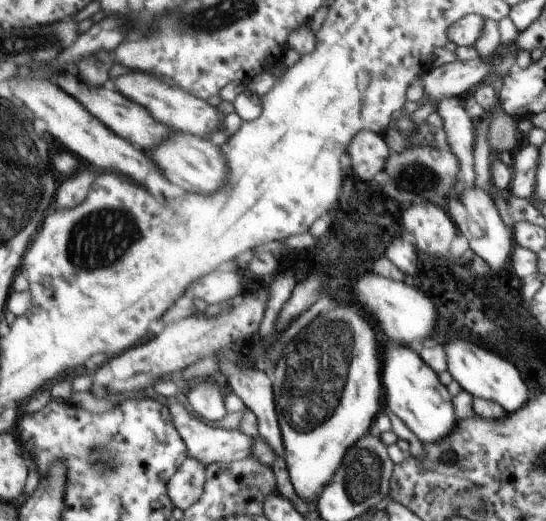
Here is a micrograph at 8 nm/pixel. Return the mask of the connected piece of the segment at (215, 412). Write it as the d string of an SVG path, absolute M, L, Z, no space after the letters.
M212 378L206 382L194 385L183 398L192 407L194 414L208 420L208 422L220 422L226 418L228 410L224 406L224 396L216 384L212 384Z

